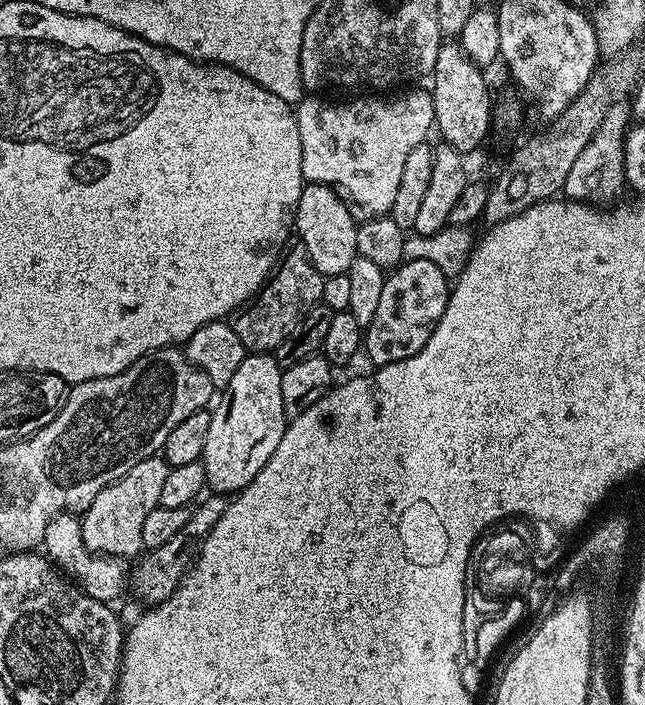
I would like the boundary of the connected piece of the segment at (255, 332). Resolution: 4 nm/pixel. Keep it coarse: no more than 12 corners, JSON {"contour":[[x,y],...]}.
{"contour":[[303,244],[230,317],[249,353],[271,353],[326,278]]}

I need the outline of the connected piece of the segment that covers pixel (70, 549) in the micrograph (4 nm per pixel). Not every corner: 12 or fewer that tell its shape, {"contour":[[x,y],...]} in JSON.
{"contour":[[80,520],[47,524],[45,555],[88,596],[113,603],[128,586],[119,557],[86,547]]}

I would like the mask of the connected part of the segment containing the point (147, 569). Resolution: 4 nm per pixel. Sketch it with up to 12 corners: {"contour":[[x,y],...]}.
{"contour":[[212,494],[190,522],[131,569],[130,592],[161,604],[188,575],[200,541],[224,513]]}

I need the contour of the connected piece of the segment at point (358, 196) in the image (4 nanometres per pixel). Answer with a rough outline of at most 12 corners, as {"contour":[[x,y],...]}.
{"contour":[[431,91],[295,105],[302,174],[357,222],[391,213]]}

